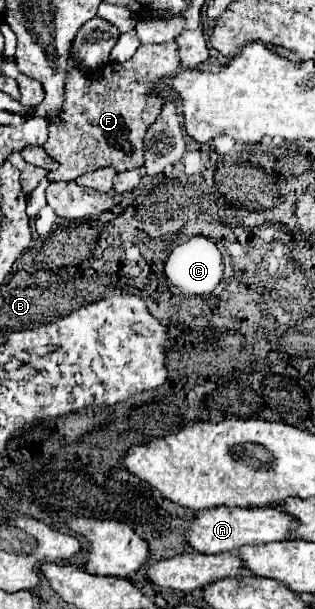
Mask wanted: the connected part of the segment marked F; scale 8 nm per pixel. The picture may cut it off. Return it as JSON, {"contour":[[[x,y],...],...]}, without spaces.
{"contour":[[[174,41],[160,45],[140,45],[132,59],[124,63],[108,63],[94,73],[68,69],[62,113],[50,121],[48,141],[44,145],[46,153],[60,165],[56,171],[48,173],[48,179],[74,181],[76,177],[98,167],[114,167],[116,171],[142,167],[144,133],[166,103],[156,83],[178,71],[180,57],[178,45]]]}

